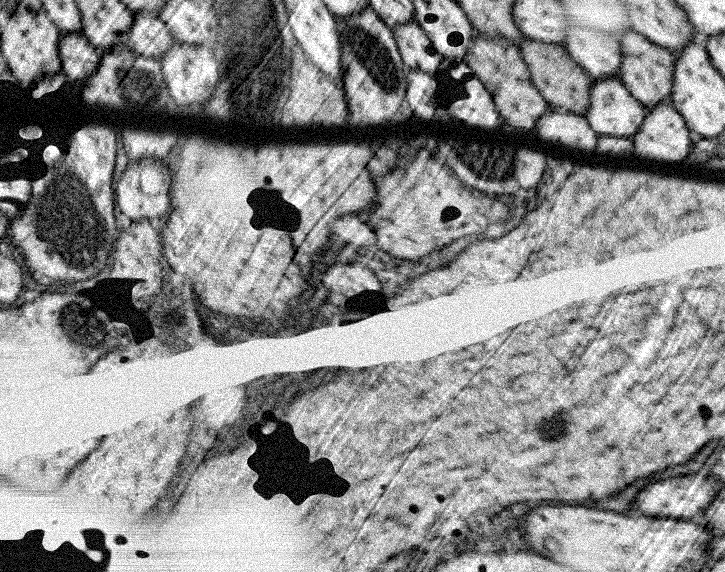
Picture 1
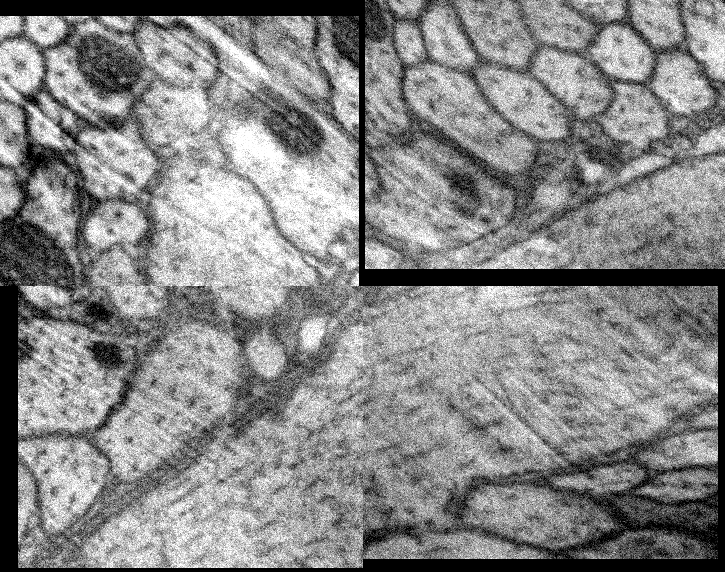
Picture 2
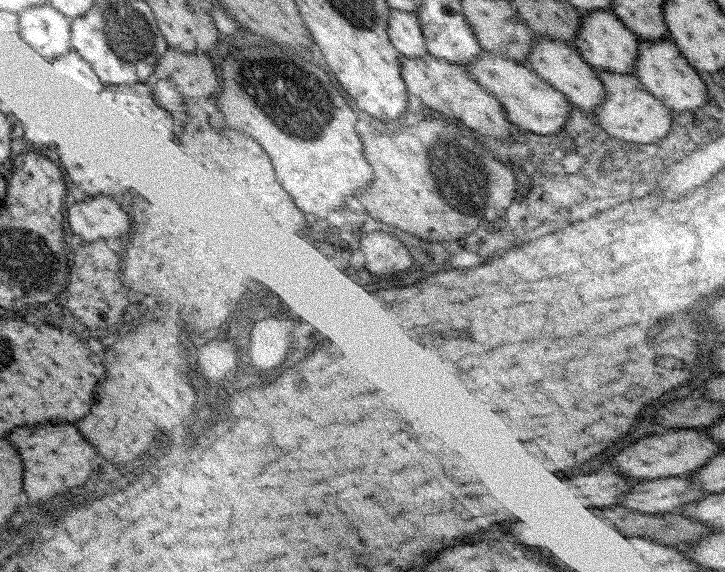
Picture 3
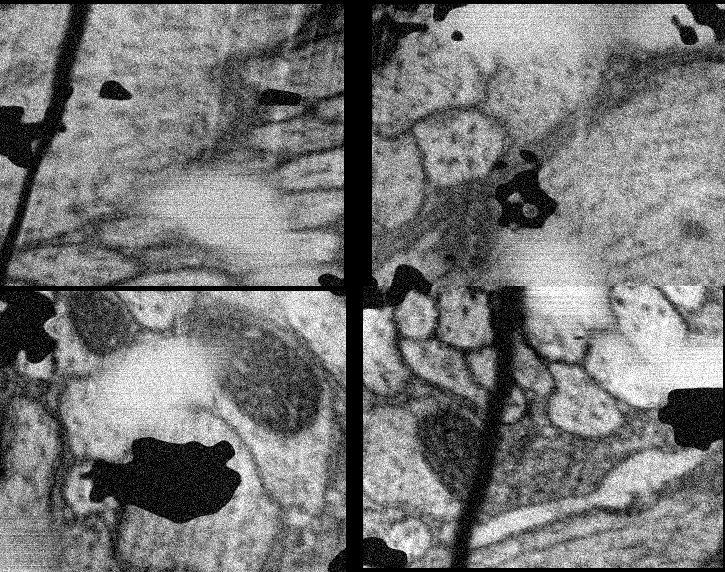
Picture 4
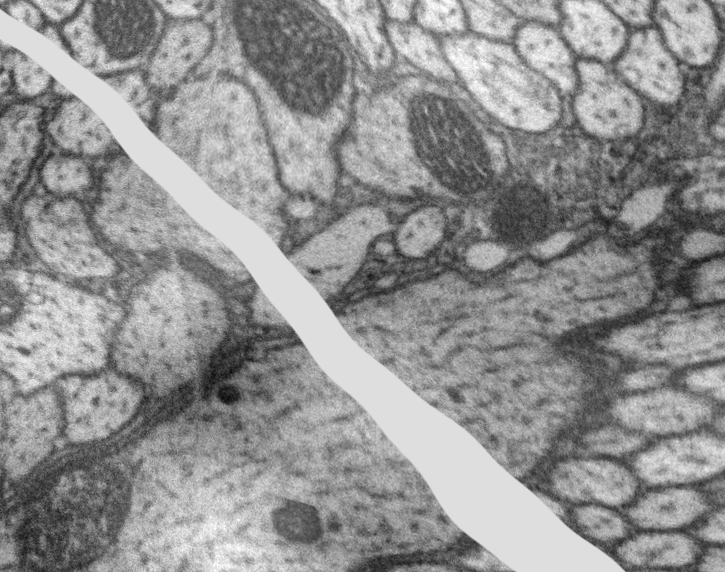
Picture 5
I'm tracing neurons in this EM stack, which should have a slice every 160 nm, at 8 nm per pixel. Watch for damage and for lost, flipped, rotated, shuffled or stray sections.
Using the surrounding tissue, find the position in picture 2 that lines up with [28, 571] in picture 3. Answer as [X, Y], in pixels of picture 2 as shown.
[52, 561]

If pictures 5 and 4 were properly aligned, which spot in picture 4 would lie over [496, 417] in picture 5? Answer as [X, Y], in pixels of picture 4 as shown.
[68, 147]

